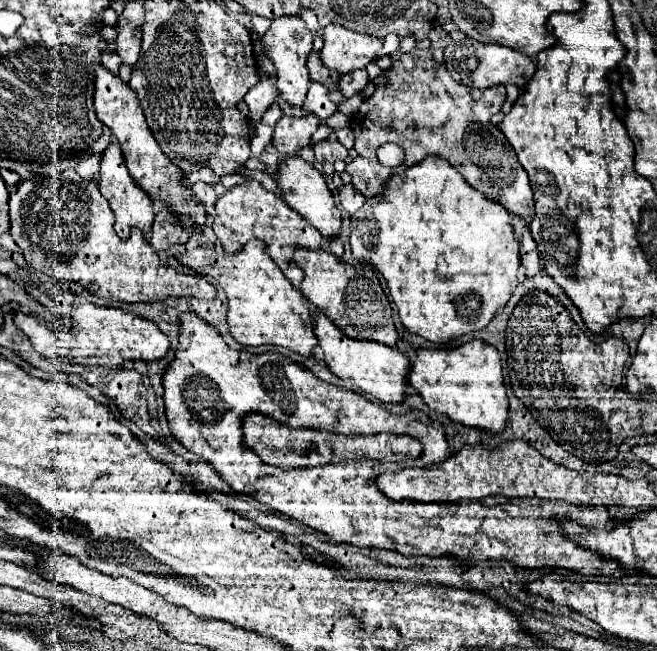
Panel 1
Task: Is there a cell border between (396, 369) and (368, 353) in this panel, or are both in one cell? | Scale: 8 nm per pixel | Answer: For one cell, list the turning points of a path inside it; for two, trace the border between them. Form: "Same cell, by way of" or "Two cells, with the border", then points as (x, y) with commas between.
Same cell, by way of (382, 362)

